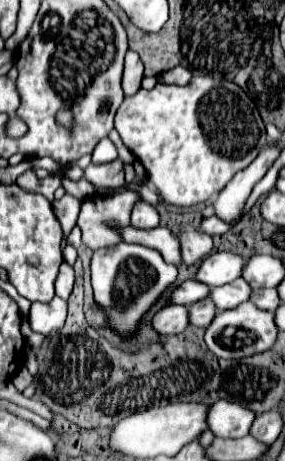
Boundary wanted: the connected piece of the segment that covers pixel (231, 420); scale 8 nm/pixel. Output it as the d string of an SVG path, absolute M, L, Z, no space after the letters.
M216 401L208 413L208 427L216 437L240 439L250 433L256 413L234 401Z

